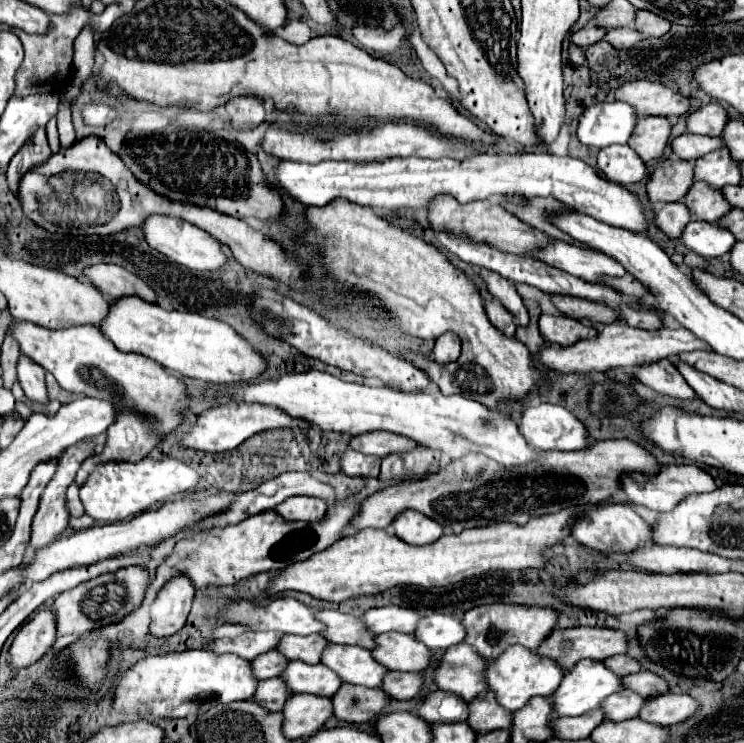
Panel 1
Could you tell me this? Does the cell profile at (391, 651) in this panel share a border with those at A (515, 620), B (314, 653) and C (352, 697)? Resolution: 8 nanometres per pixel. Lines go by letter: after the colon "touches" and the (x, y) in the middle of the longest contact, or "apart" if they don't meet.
A: apart
B: apart
C: apart

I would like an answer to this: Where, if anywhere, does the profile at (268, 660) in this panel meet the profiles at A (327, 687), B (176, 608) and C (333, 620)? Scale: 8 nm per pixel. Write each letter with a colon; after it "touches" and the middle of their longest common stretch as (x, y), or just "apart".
A: touches (284, 668)
B: apart
C: apart

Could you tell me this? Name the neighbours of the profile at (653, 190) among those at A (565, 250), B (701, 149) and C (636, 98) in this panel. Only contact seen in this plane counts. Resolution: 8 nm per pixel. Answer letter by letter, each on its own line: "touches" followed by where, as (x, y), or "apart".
A: apart
B: touches (682, 159)
C: apart

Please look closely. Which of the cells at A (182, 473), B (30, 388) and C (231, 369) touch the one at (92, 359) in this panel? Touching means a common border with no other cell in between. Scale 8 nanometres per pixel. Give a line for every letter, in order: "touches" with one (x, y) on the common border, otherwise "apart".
A: touches (110, 461)
B: touches (35, 362)
C: touches (141, 354)

